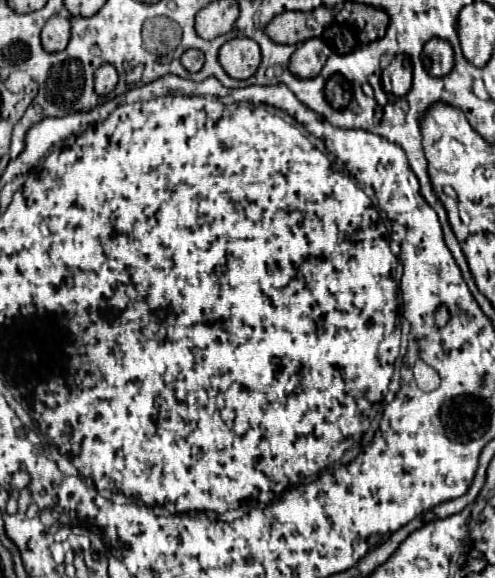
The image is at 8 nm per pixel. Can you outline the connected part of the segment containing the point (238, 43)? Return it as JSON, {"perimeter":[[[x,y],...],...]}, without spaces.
{"perimeter":[[[233,38],[221,46],[219,62],[231,78],[247,80],[261,64],[261,50],[251,38]]]}

